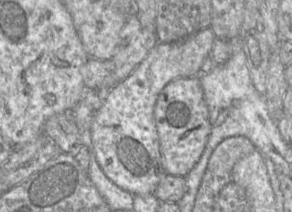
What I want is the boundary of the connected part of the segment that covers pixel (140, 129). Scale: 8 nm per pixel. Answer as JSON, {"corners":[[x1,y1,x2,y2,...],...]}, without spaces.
{"corners":[[210,28,177,42,158,43,123,81,115,85,96,113,90,127,94,153,104,174,118,187,133,195,154,193,159,181,168,173,163,166,159,136,155,125,154,109,163,88,178,78,201,74,203,62,210,56,216,37]]}

